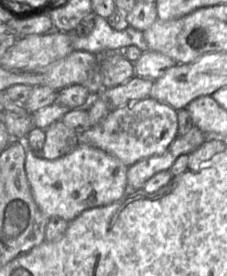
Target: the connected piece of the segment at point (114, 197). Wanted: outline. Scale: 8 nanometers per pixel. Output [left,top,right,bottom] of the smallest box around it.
[19,137,128,221]

